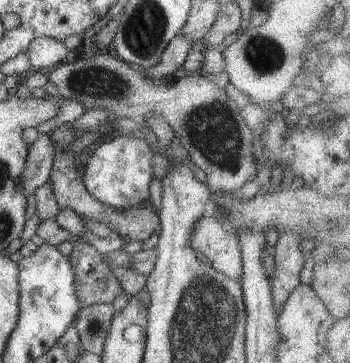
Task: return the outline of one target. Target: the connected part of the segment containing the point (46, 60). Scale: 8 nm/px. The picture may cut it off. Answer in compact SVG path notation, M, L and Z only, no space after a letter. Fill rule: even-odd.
M36 37L27 47L33 70L44 70L64 62L68 50L63 41L50 37Z

